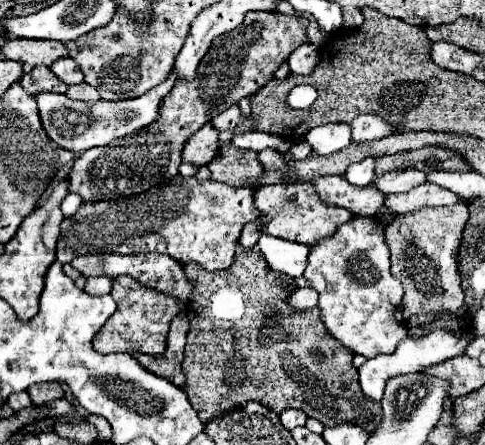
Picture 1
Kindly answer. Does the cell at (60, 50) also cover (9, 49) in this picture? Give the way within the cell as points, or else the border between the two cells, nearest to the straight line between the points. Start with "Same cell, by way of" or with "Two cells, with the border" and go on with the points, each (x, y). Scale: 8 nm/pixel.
Same cell, by way of (34, 51)

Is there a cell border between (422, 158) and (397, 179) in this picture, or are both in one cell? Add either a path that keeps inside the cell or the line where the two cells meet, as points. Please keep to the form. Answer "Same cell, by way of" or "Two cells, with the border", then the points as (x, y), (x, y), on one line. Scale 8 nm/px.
Two cells, with the border (377, 175), (382, 176), (382, 174), (392, 172), (392, 170), (403, 169), (421, 170), (422, 172), (426, 173)

